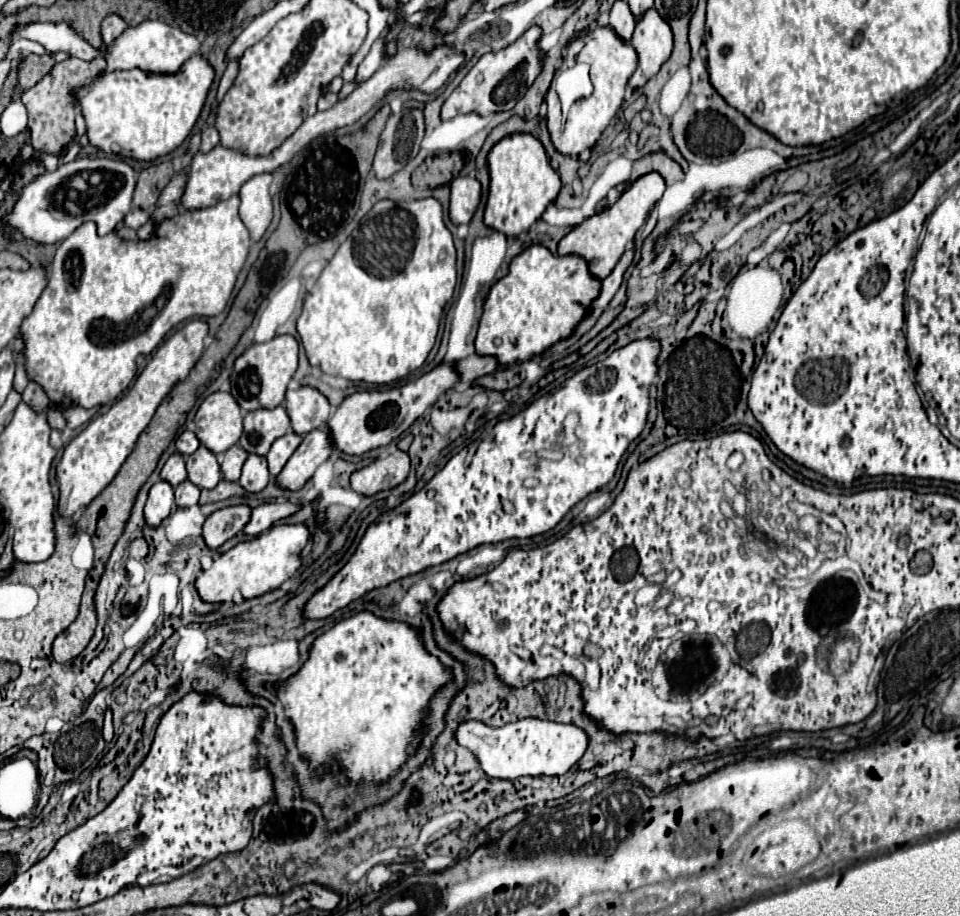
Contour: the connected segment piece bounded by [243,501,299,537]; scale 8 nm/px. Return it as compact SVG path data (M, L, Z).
M285 501L285 503L263 503L251 511L251 519L243 527L243 533L249 537L257 537L257 535L265 533L279 519L293 515L297 509L299 509L299 505L289 503L289 501Z

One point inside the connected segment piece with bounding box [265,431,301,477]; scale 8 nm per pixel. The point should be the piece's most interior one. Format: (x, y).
(282, 449)

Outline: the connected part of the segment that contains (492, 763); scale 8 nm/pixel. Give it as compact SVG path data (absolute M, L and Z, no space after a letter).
M521 719L507 723L503 727L487 727L480 721L465 721L459 725L455 739L459 745L467 745L481 769L495 779L517 779L517 777L557 777L567 773L587 751L589 737L577 725L541 721L541 719Z

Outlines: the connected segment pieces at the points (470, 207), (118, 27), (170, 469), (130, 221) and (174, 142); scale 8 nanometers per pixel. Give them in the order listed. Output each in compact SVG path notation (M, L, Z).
M467 175L467 177L457 177L451 183L451 207L449 207L449 219L459 225L459 223L469 223L471 217L475 215L477 207L481 201L481 183Z
M109 15L101 23L101 39L105 45L109 45L113 39L117 39L127 29L127 23L119 15Z
M175 453L167 459L167 463L161 469L161 479L171 483L171 487L177 487L179 483L183 483L187 479L187 471L185 471L185 457Z
M133 207L131 211L129 211L129 215L125 217L125 225L127 227L131 227L131 229L139 229L143 223L147 223L149 221L149 213L147 211L143 211L143 209L139 209L139 207Z
M193 55L173 75L155 75L139 69L101 71L87 85L71 93L77 95L77 105L81 107L87 137L93 147L117 157L153 161L171 153L187 139L201 113L213 77L213 67L201 55Z

